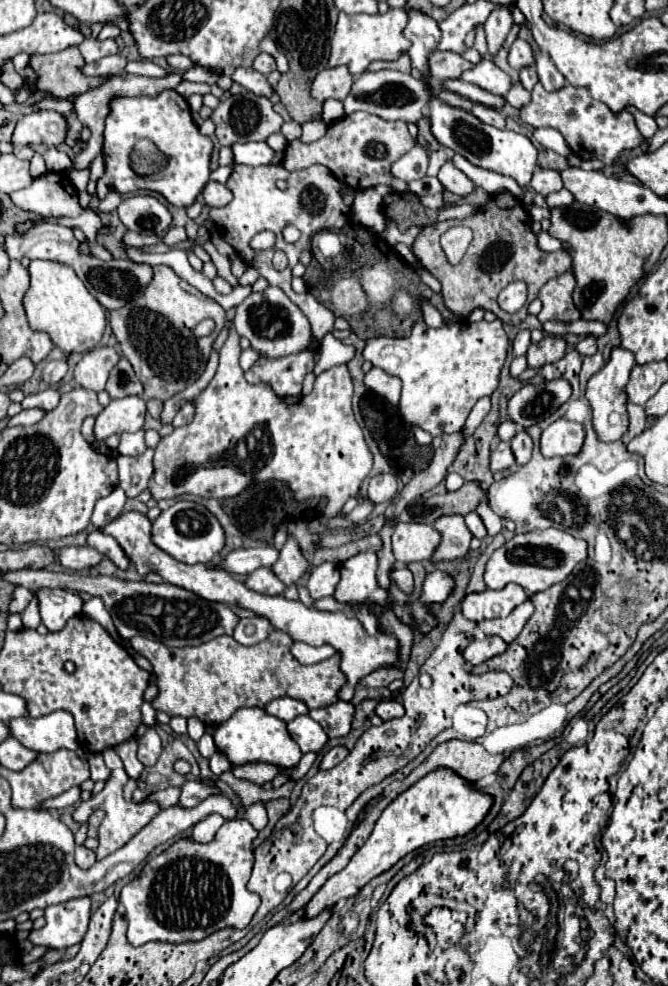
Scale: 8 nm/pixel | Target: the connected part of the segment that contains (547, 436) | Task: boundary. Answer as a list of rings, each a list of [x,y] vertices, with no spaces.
[[[560,417],[550,427],[542,431],[540,449],[542,455],[558,457],[558,455],[576,455],[584,443],[584,429],[582,423],[568,421]]]

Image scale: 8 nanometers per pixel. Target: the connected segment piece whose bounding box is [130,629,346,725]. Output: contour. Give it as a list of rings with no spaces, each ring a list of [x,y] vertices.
[[[276,629],[270,631],[268,639],[256,645],[250,645],[250,647],[240,645],[230,635],[220,635],[198,647],[182,647],[182,649],[170,649],[158,641],[150,641],[144,637],[132,637],[130,645],[134,647],[136,653],[144,655],[154,665],[158,695],[152,699],[152,707],[156,711],[168,713],[170,717],[180,715],[188,719],[196,715],[206,725],[220,725],[228,721],[242,707],[266,707],[266,703],[278,697],[298,699],[306,703],[310,709],[326,707],[338,701],[338,689],[346,683],[346,675],[340,671],[340,655],[332,655],[314,665],[302,665],[290,653],[290,645],[292,645],[290,635],[286,635],[284,631],[276,631]]]

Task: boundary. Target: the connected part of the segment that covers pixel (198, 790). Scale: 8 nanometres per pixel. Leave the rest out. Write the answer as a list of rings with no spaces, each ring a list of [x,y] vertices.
[[[190,779],[182,785],[182,795],[180,795],[180,805],[182,807],[196,807],[202,803],[208,795],[216,795],[220,789],[216,787],[214,781],[206,779]]]

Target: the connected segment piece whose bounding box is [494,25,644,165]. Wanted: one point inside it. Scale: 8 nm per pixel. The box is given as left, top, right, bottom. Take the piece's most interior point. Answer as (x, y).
(590, 130)

